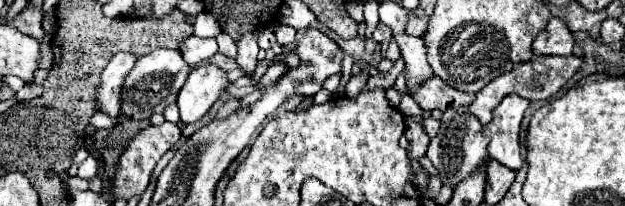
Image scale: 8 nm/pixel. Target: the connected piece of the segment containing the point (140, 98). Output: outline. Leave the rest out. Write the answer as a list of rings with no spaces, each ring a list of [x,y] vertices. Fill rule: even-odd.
[[[155,49],[137,59],[135,69],[123,81],[123,117],[141,121],[149,119],[155,113],[163,113],[163,109],[177,101],[177,93],[183,87],[189,75],[189,67],[177,49]]]

